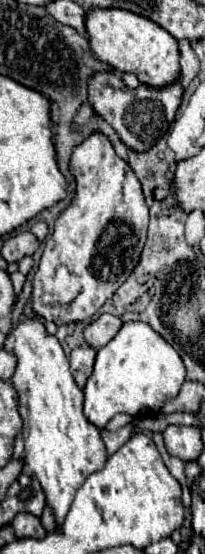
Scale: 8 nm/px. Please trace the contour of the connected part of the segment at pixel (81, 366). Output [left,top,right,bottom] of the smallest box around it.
[70,344,96,388]

